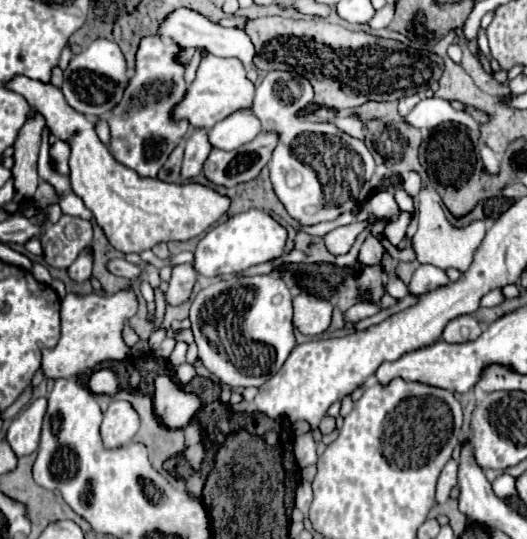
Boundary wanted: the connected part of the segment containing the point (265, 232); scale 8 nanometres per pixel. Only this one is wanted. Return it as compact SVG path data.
M248 210L244 214L232 216L228 222L212 228L196 246L194 270L202 278L216 278L220 274L236 274L248 270L250 266L272 260L284 252L286 230L272 220L264 210Z

